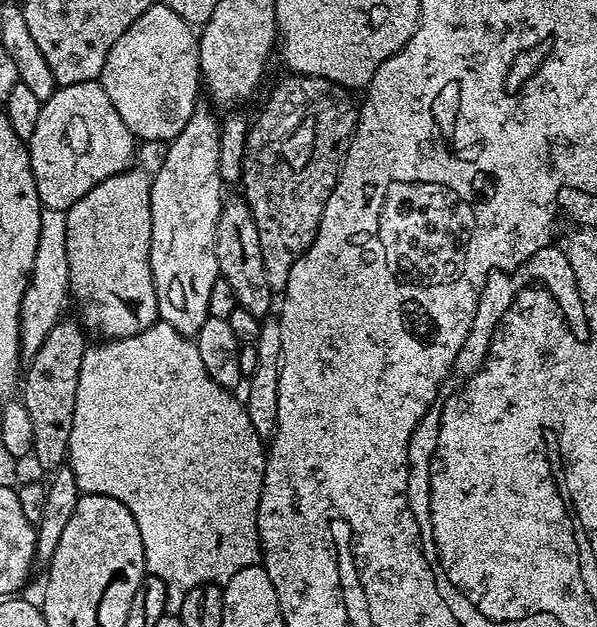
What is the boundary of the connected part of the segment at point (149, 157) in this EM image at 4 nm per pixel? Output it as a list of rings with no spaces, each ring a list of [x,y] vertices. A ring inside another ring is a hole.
[[[163,141],[143,142],[132,168],[98,183],[65,212],[68,292],[71,300],[76,300],[80,324],[89,334],[97,333],[97,338],[133,337],[157,324],[160,316],[154,275],[150,271],[150,187],[158,167],[162,167],[165,148]]]

